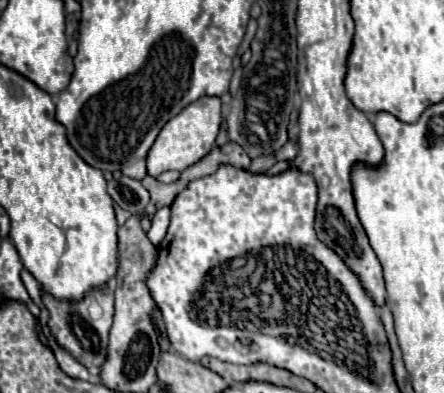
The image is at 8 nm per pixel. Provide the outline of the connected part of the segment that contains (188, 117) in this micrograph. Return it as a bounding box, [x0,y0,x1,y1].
[146,96,220,176]

